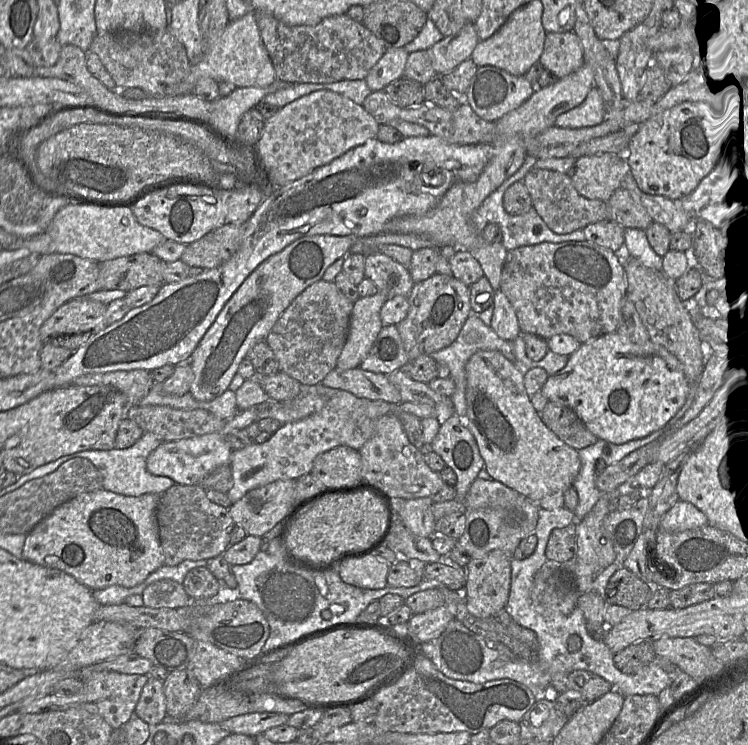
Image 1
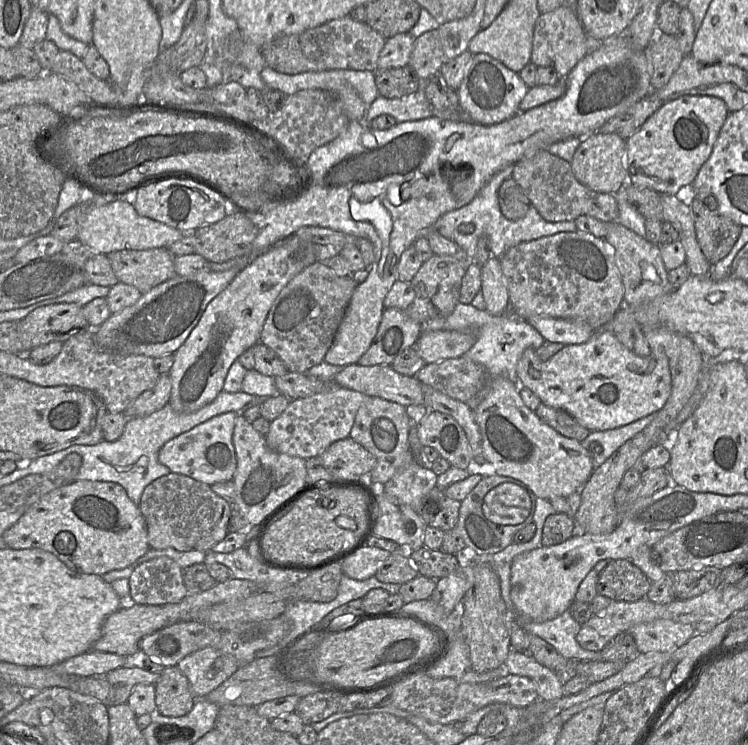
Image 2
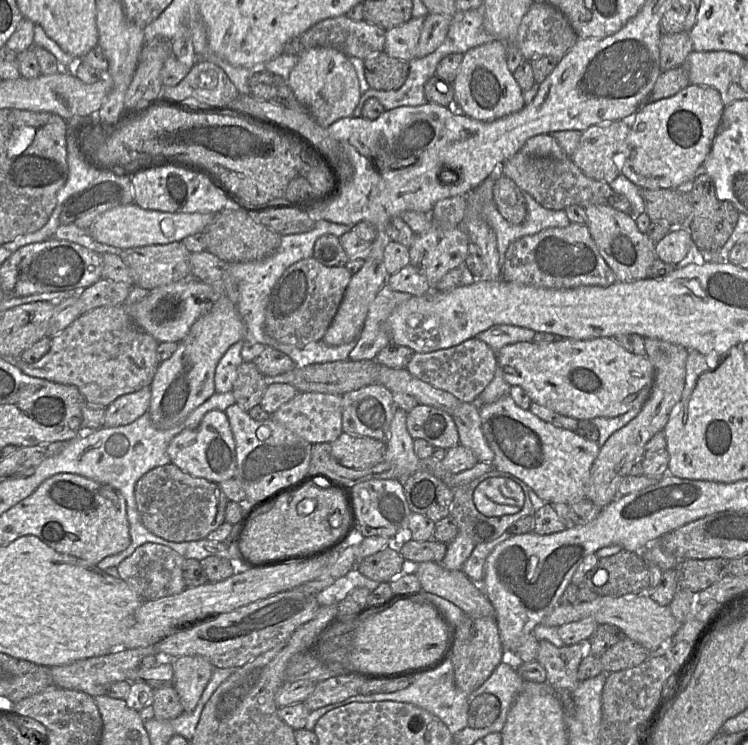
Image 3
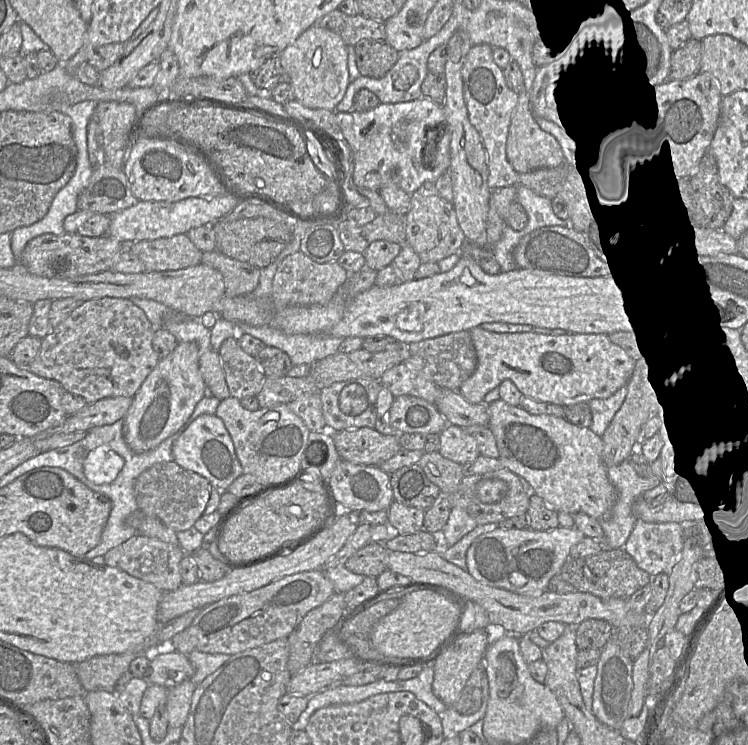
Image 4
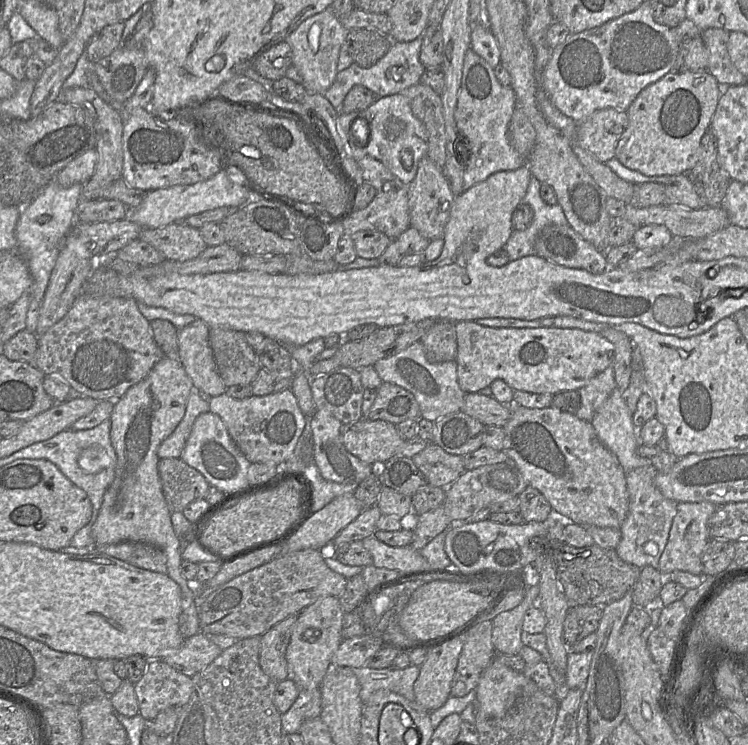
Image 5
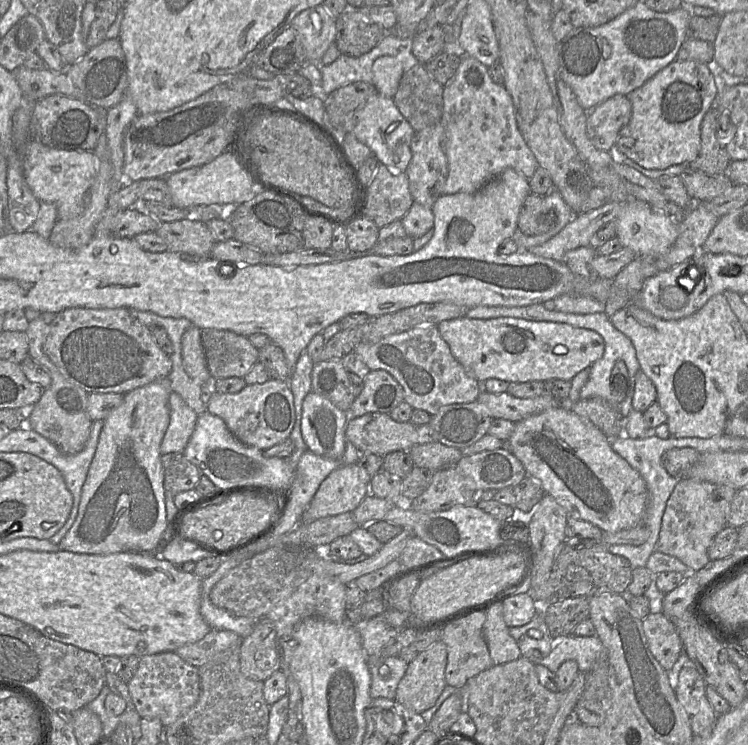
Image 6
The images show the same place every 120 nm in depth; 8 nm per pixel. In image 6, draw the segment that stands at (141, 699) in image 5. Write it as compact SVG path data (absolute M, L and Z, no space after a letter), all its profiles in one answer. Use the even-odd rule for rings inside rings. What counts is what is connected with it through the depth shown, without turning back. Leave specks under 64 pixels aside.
M175 651L140 657L138 669L128 682L134 709L141 718L158 718L164 728L184 715L200 695L199 667L183 660Z

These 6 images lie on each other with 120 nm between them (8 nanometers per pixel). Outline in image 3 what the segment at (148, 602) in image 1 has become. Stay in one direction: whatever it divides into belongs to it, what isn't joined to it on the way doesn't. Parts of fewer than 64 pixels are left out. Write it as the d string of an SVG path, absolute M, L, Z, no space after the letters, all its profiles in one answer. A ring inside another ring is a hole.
M145 543L124 559L116 569L120 578L138 594L142 601L157 600L179 594L186 588L182 576L184 559L170 547L156 543Z

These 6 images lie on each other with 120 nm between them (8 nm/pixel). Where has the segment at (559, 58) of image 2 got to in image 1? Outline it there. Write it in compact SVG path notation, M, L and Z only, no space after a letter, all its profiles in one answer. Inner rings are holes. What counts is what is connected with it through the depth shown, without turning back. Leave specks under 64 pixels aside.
M574 31L548 32L539 62L559 79L577 71L584 65L580 38Z

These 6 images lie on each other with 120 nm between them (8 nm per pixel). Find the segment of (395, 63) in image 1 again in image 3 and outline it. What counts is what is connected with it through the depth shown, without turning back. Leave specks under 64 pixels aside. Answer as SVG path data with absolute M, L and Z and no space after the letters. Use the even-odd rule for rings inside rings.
M412 17L406 23L386 31L383 51L406 62L415 58L424 21L423 17Z

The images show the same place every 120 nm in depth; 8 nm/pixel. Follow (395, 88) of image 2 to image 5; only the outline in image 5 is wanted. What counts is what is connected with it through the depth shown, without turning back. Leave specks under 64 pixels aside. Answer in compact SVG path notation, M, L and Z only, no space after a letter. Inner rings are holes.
M367 28L347 31L349 54L362 68L376 64L391 48L393 41L387 34Z

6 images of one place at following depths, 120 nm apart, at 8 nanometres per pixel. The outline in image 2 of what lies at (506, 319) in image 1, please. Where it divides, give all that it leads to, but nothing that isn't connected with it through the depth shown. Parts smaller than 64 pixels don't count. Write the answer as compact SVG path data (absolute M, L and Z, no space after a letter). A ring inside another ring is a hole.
M491 256L481 269L480 294L486 310L493 316L501 316L509 311L509 295L499 259Z

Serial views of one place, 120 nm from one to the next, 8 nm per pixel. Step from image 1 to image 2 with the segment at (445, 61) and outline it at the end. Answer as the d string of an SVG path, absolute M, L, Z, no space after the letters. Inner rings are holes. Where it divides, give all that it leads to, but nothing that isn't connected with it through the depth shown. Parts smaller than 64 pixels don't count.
M475 5L468 16L441 24L439 34L446 60L468 51L471 39L481 30L484 9Z

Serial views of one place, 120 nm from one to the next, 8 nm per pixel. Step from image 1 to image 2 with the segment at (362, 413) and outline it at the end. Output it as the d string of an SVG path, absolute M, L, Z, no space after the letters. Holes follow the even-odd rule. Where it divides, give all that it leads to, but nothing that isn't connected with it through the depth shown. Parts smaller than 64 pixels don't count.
M335 386L305 398L293 399L279 417L270 422L267 445L283 454L305 460L319 456L333 442L349 437L355 416L369 398L363 393Z

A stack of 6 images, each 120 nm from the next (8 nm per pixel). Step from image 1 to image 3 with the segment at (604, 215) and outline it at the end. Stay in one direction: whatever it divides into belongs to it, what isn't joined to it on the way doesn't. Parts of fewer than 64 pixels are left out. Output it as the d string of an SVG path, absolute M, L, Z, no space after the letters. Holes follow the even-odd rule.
M519 152L505 161L498 171L511 179L522 191L530 194L539 205L549 210L564 211L571 205L583 208L589 205L606 205L626 214L630 212L630 203L625 196L615 192L607 183L584 175L570 159L558 160Z

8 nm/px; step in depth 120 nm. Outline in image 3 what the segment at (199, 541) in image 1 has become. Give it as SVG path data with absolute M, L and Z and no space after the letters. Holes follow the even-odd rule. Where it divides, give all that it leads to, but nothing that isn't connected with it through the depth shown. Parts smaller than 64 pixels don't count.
M172 463L145 473L135 484L134 496L143 525L154 535L170 542L206 539L225 521L228 500L219 485L191 476Z

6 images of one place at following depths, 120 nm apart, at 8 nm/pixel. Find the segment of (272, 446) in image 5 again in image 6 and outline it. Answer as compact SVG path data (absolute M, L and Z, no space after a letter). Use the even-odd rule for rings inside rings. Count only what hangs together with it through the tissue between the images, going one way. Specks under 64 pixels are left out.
M274 379L246 385L234 394L214 392L207 403L207 411L220 417L241 443L261 451L287 439L295 423L293 394L288 382Z

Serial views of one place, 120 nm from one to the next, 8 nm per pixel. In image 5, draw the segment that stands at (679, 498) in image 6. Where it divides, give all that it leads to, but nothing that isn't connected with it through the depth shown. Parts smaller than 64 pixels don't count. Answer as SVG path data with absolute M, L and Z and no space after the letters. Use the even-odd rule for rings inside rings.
M681 502L677 504L677 514L673 519L667 545L659 559L658 570L665 576L675 570L702 575L702 554L710 541L708 520L718 505L703 502Z

